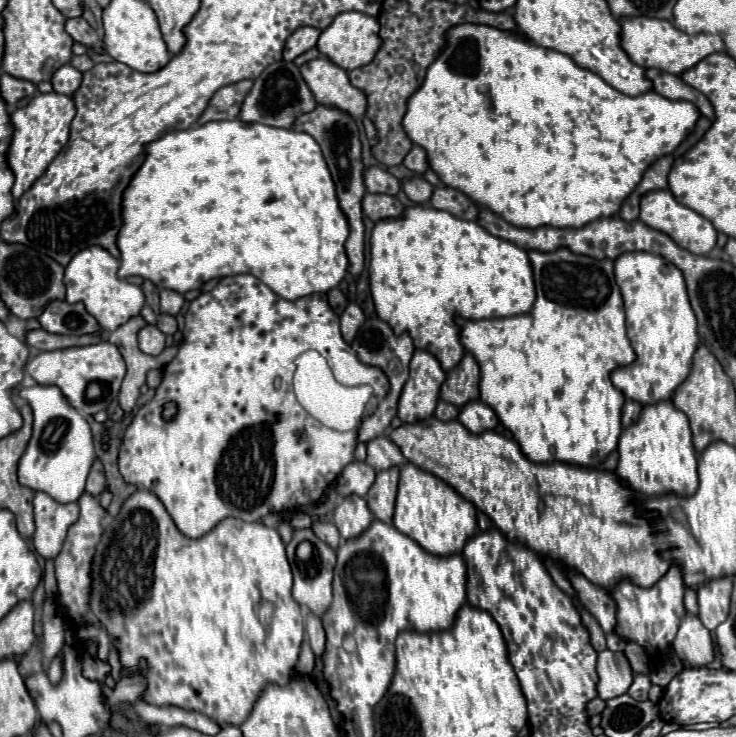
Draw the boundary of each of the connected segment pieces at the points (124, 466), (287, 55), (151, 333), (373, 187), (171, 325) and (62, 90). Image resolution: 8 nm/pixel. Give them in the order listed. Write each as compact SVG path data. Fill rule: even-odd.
M238 274L238 276L222 278L214 290L204 292L204 294L200 294L198 298L194 298L190 302L184 320L186 320L186 324L184 324L184 342L182 342L178 354L176 354L176 358L164 368L162 384L156 388L156 396L150 402L146 402L142 408L136 410L130 426L124 432L124 438L122 438L122 444L120 444L120 452L118 452L118 470L120 470L122 478L124 478L124 482L134 484L134 486L138 486L142 490L154 492L162 500L164 508L172 516L174 524L178 526L178 530L184 536L188 536L188 538L204 536L220 520L230 518L230 516L232 518L240 518L244 522L258 522L270 512L282 512L282 510L288 510L292 506L306 506L306 504L318 502L324 496L324 492L332 486L332 482L338 478L342 468L354 460L354 448L358 444L358 430L336 432L336 430L324 428L320 422L312 420L312 416L308 416L308 412L304 412L304 408L300 408L300 404L298 404L298 400L296 400L296 396L292 392L292 376L294 376L294 370L296 370L294 360L306 350L316 350L332 366L330 370L332 370L332 376L334 376L334 380L338 384L348 386L348 388L370 385L372 396L387 395L388 378L386 378L386 374L380 368L372 368L372 366L362 364L358 360L356 352L350 348L350 344L344 342L344 338L340 334L338 314L330 308L326 294L310 294L310 296L304 296L304 298L298 298L298 300L290 302L290 300L284 300L278 294L274 294L264 282L260 282L252 274ZM168 400L178 404L178 416L172 422L164 422L162 420L162 404L168 402Z
M304 26L304 28L298 28L288 40L286 40L286 48L284 48L284 60L294 60L296 56L308 52L310 48L316 46L320 38L320 30L318 28L312 28L312 26Z
M148 324L138 332L138 344L140 344L140 350L144 354L158 356L166 346L166 336L156 326Z
M380 166L368 168L364 172L364 184L366 184L366 190L374 192L374 194L396 196L400 192L400 182L392 174L388 174L386 170L382 170Z
M160 314L158 316L158 328L164 334L174 334L176 332L176 318L174 316L168 316L168 314Z
M66 64L54 72L52 86L54 86L54 92L58 92L58 94L74 96L76 88L80 88L80 80L82 80L82 72L76 70L74 66Z

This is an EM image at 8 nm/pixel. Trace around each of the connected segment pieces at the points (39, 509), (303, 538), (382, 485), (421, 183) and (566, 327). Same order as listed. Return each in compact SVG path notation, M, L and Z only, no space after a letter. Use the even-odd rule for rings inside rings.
M34 492L32 499L34 522L34 548L42 558L56 558L68 528L78 520L78 504L58 504L44 492Z
M310 528L306 530L298 530L294 532L294 538L292 542L286 546L286 552L288 552L288 560L290 560L290 566L292 566L292 574L294 574L294 588L292 588L292 596L298 604L306 604L316 616L322 616L330 602L332 602L332 570L334 570L334 564L336 564L336 550L330 548L326 542L318 540ZM302 542L310 542L312 544L312 556L308 560L300 560L296 556L296 548L302 544Z
M390 468L390 470L378 472L374 486L366 494L370 512L374 514L376 520L384 524L392 524L396 486L398 486L398 468Z
M414 176L414 178L406 178L402 180L402 190L406 192L406 196L412 200L412 202L418 202L418 204L426 204L430 200L430 194L432 194L432 184L428 184L424 178L420 176Z
M560 248L556 252L528 252L532 268L534 268L534 282L536 282L536 304L528 314L522 316L508 316L508 318L492 318L492 320L460 320L460 340L462 346L476 358L480 366L480 400L486 402L500 418L500 422L514 434L516 442L520 444L522 452L540 464L548 464L552 460L558 462L568 462L576 466L592 466L600 462L608 452L612 452L618 446L618 428L622 432L620 424L620 412L624 406L624 394L614 388L610 374L618 366L628 366L636 360L636 354L630 346L630 340L626 338L626 314L624 314L624 302L618 284L614 282L614 272L612 272L612 260L594 260L590 256L580 256L572 254L566 248Z

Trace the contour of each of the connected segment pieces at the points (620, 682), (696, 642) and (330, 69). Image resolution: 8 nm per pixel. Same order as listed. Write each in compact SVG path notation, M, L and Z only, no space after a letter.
M602 650L598 654L598 696L610 700L628 692L634 682L632 666L624 652Z
M686 614L680 622L678 634L674 638L674 650L682 660L684 668L706 666L714 660L714 644L710 632L698 620L698 616Z
M326 56L306 62L300 72L318 104L336 106L352 114L354 118L362 118L366 114L368 100L364 92L354 88L348 80L348 72L336 66Z

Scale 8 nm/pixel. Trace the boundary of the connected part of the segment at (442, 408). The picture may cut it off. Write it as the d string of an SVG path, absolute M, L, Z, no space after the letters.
M442 400L438 402L436 412L434 412L434 416L436 416L438 420L444 420L444 422L448 422L448 420L456 420L458 414L460 414L460 408L458 408L458 406L448 404L448 402L442 402Z

